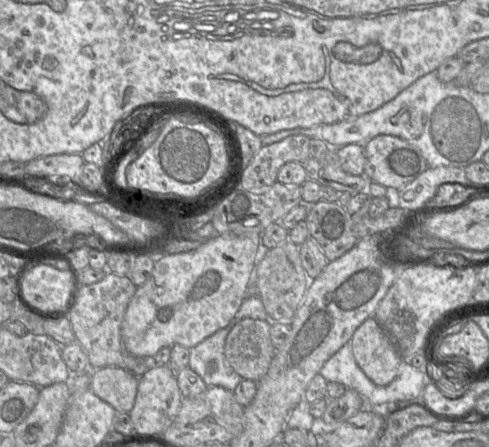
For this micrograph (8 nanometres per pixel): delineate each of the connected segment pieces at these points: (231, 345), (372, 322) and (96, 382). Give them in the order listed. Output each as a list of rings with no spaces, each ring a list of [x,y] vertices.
[[[243,318],[234,325],[227,335],[224,345],[225,358],[243,379],[258,382],[268,371],[276,351],[270,337],[272,322],[278,321]]]
[[[374,317],[356,329],[350,342],[358,366],[373,383],[386,386],[394,380],[403,359]]]
[[[106,366],[92,370],[91,391],[117,412],[129,413],[135,402],[138,377],[120,367]]]

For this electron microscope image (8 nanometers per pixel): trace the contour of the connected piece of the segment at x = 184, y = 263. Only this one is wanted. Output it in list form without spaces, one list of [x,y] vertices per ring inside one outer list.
[[[216,235],[203,242],[194,250],[173,254],[162,254],[154,257],[154,268],[148,280],[141,286],[138,286],[135,294],[131,298],[126,308],[124,318],[121,324],[121,339],[126,350],[137,357],[153,357],[162,347],[172,347],[174,344],[181,344],[187,348],[192,348],[207,337],[214,334],[219,329],[226,327],[239,310],[242,301],[247,297],[247,291],[250,295],[255,293],[255,268],[263,255],[269,249],[264,247],[261,241],[261,235],[238,235],[221,236]]]

